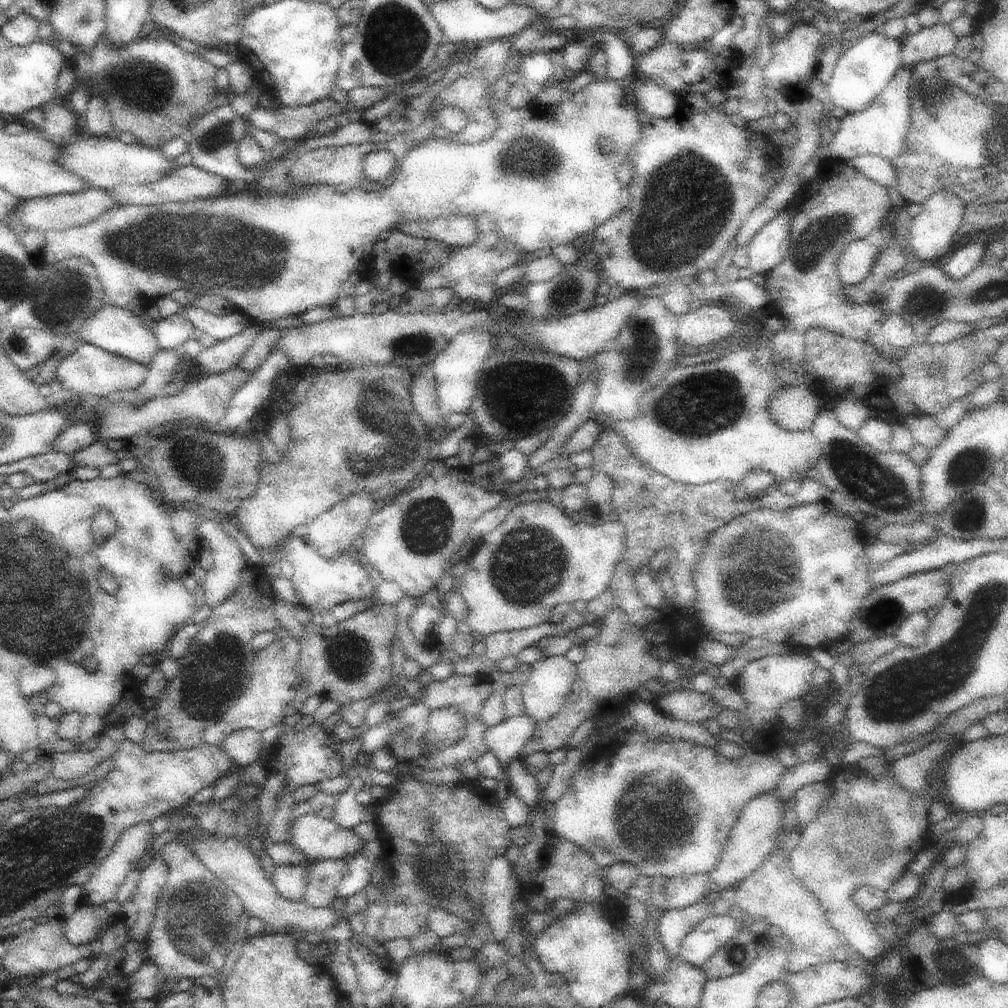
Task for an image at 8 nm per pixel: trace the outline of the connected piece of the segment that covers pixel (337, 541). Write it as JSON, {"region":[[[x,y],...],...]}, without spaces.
{"region":[[[355,492],[347,500],[337,502],[327,512],[319,514],[313,520],[313,524],[309,524],[307,538],[317,548],[321,558],[337,558],[339,554],[349,552],[351,548],[355,548],[361,542],[361,534],[363,534],[369,518],[377,512],[377,508],[379,508],[379,502],[373,500],[373,496],[369,492]]]}

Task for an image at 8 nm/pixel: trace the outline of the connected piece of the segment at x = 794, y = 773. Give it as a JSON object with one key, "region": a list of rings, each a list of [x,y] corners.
{"region":[[[823,758],[819,762],[811,762],[811,764],[805,764],[805,762],[799,762],[797,766],[793,768],[787,768],[779,780],[779,786],[777,786],[777,798],[781,804],[787,804],[791,806],[793,804],[793,796],[795,792],[805,786],[805,784],[811,784],[811,782],[823,782],[823,784],[829,784],[831,780],[831,764],[827,764]]]}

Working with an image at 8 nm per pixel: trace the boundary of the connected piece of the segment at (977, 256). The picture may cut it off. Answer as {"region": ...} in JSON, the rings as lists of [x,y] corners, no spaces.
{"region":[[[969,242],[967,246],[955,250],[943,264],[941,268],[953,276],[953,280],[963,280],[965,276],[969,276],[969,272],[973,272],[977,266],[983,264],[985,258],[985,246],[981,242]]]}

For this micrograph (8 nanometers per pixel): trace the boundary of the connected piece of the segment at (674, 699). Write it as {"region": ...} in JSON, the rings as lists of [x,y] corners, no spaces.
{"region":[[[693,688],[677,690],[663,698],[655,698],[653,706],[665,718],[687,724],[701,724],[703,720],[715,718],[721,712],[721,708],[715,704],[715,700],[709,694],[695,692]]]}

